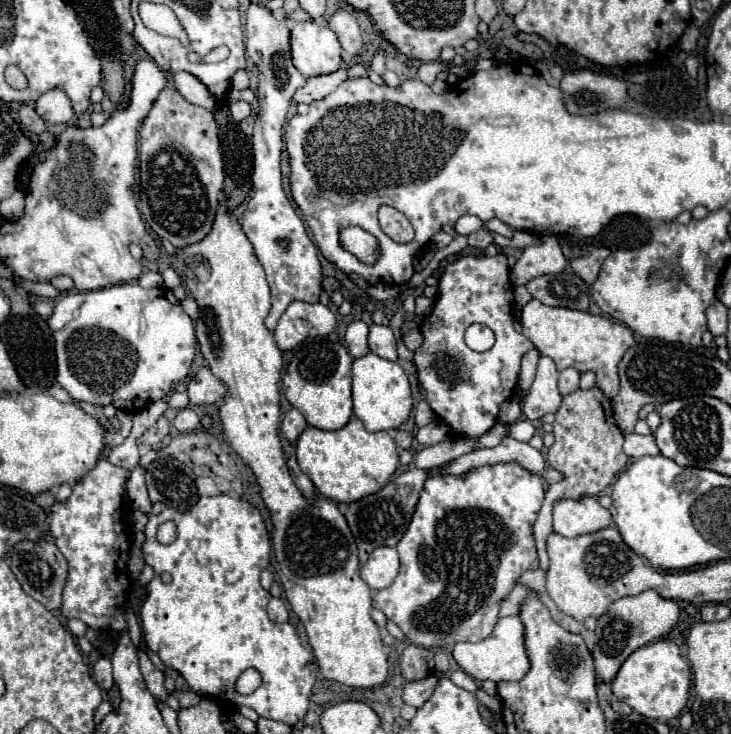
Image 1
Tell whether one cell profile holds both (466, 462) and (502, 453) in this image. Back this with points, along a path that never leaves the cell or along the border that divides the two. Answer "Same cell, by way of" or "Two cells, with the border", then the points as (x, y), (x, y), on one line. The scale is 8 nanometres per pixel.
Same cell, by way of (482, 454)

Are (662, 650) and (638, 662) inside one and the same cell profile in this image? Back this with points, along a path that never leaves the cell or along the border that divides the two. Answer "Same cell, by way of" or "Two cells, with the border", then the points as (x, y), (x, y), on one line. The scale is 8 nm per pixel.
Same cell, by way of (652, 659)

